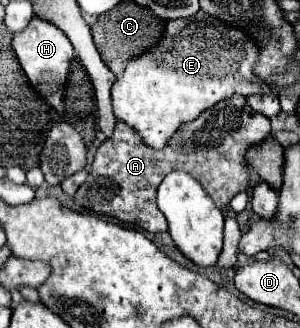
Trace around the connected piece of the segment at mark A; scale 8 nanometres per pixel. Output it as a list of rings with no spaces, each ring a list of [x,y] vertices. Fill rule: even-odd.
[[[234,95],[206,109],[194,121],[182,125],[170,139],[164,151],[156,151],[142,143],[142,139],[122,121],[116,123],[112,137],[108,137],[96,151],[92,171],[86,183],[76,191],[74,201],[92,213],[104,213],[132,223],[144,231],[158,233],[166,231],[166,217],[156,207],[156,189],[166,173],[182,169],[190,173],[204,191],[214,199],[216,207],[222,209],[230,199],[248,189],[248,147],[264,141],[270,135],[270,119],[258,115],[242,95]]]

